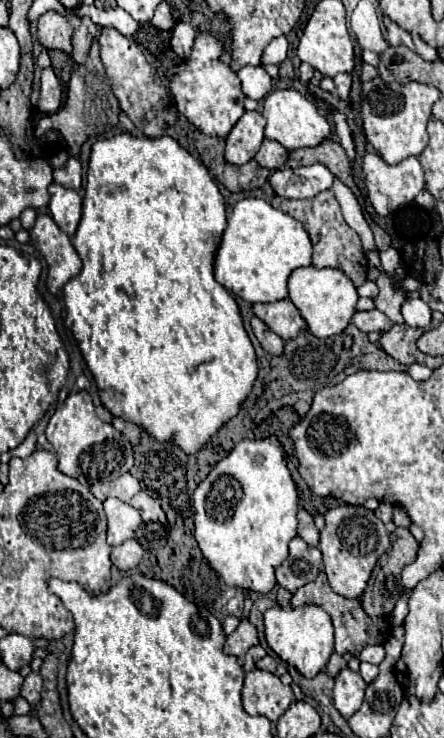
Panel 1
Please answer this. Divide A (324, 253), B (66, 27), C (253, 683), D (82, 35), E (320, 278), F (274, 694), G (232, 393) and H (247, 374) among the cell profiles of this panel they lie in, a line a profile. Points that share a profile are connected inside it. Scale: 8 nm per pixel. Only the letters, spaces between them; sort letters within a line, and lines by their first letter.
A
B
C F
D
E
G H

